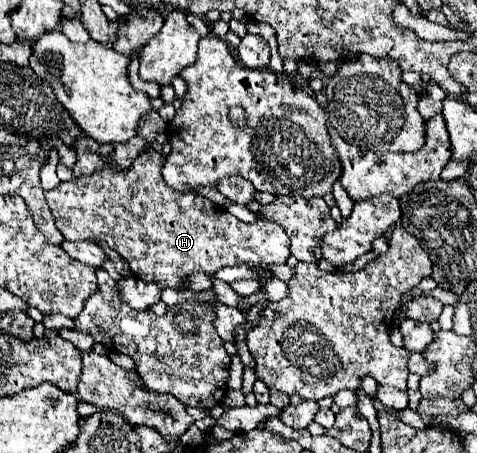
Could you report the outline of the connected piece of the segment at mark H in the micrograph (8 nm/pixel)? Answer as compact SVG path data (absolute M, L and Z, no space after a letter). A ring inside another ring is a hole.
M148 150L140 154L128 172L118 170L98 170L88 178L72 178L70 182L60 182L60 186L46 192L46 202L52 210L58 230L66 240L80 242L104 242L112 250L116 250L130 266L132 274L142 282L158 282L168 288L184 288L188 286L188 276L194 272L216 274L224 266L246 264L254 272L258 272L260 280L272 278L270 266L286 264L290 256L290 238L282 230L282 226L274 220L256 220L254 224L240 222L236 216L226 212L226 208L214 204L212 200L198 194L180 194L166 186L162 178L164 156L156 150Z

